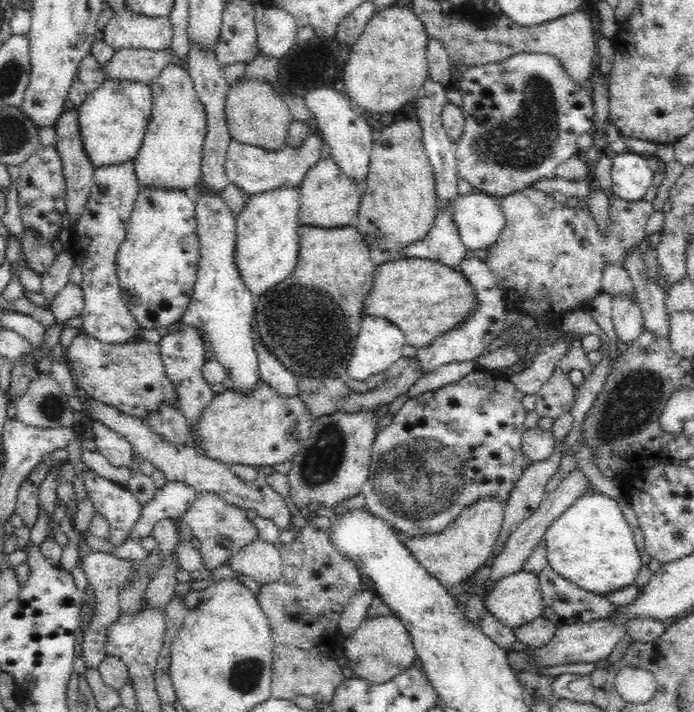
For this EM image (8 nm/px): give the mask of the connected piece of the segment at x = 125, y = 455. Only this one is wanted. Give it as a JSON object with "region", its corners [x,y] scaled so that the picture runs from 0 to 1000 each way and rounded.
{"region":[[[134,588],[133,607],[135,607],[135,619],[140,633],[144,635],[167,657],[187,654],[193,631],[167,604],[153,598],[150,593]]]}

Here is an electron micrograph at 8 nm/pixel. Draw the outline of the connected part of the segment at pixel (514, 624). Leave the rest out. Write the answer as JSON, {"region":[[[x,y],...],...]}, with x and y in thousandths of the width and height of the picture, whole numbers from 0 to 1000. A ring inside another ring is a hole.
{"region":[[[749,801],[715,813],[697,837],[699,858],[739,885],[782,865],[777,812]]]}

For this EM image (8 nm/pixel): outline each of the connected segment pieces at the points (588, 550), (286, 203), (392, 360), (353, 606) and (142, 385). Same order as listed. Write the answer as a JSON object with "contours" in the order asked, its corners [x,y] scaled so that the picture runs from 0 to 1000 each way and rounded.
{"contours":[[[[865,691],[833,698],[782,750],[788,795],[823,819],[865,837],[911,822],[924,796],[914,746],[883,699]]],[[[401,260],[383,270],[359,274],[352,292],[341,301],[340,306],[340,372],[349,383],[349,395],[354,397],[357,407],[366,414],[367,420],[380,414],[390,403],[398,402],[406,392],[411,392],[429,368],[432,351],[432,330],[429,319],[434,315],[429,305],[432,289],[432,260]]],[[[523,444],[519,452],[517,469],[510,486],[509,497],[500,515],[500,531],[524,535],[537,525],[562,518],[576,503],[581,503],[581,490],[586,483],[582,469],[553,447]]],[[[535,829],[513,830],[504,837],[488,868],[491,893],[501,895],[532,867],[530,855],[536,851],[540,837],[542,834]]],[[[115,462],[99,489],[101,517],[110,541],[118,544],[125,558],[144,566],[144,569],[160,570],[173,579],[192,586],[202,587],[216,577],[228,573],[228,569],[252,567],[251,541],[244,537],[238,524],[236,511],[232,506],[232,490],[229,483],[209,476],[200,480],[180,480],[171,483],[151,483],[144,478],[128,472]]]]}

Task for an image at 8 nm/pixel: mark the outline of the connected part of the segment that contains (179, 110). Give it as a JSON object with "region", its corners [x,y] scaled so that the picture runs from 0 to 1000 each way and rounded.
{"region":[[[239,93],[218,118],[218,166],[205,197],[205,208],[193,219],[193,236],[202,263],[236,263],[262,265],[282,261],[291,244],[291,205],[300,166],[297,150],[280,125],[280,114],[271,97],[262,93]]]}

